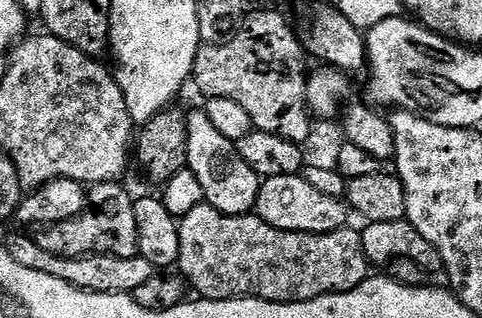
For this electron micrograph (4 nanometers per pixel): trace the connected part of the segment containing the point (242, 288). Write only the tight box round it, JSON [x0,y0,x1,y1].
[177,204,371,302]

